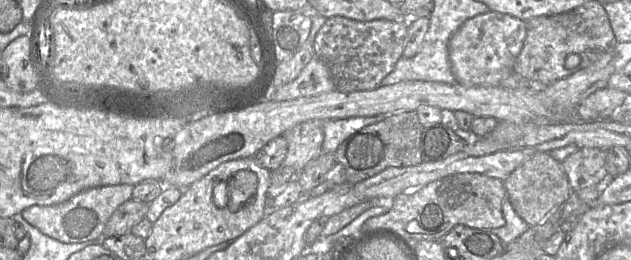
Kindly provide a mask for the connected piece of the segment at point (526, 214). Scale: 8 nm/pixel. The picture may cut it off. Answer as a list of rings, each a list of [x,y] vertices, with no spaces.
[[[539,152],[521,164],[504,180],[506,196],[516,213],[530,226],[542,223],[571,195],[571,187],[561,163],[549,152]]]

